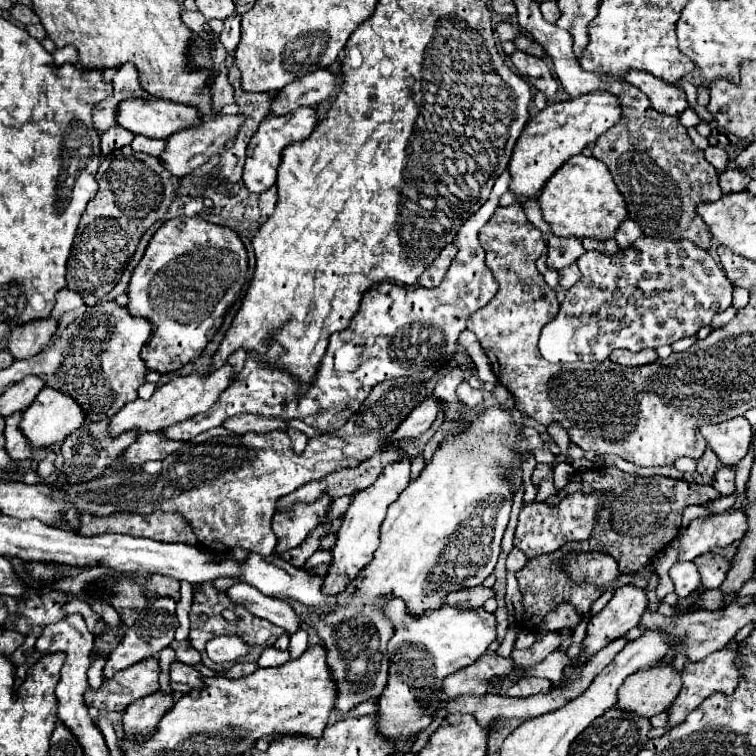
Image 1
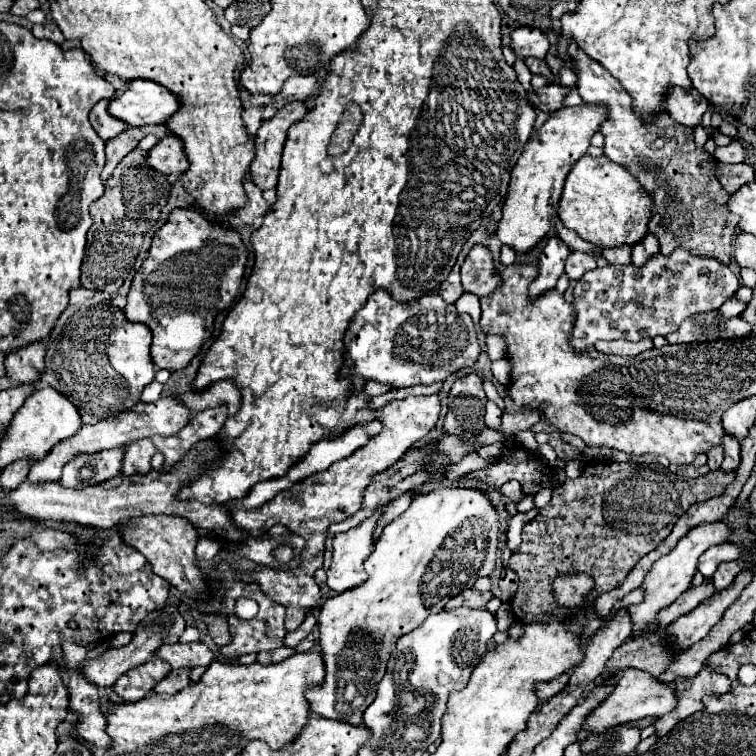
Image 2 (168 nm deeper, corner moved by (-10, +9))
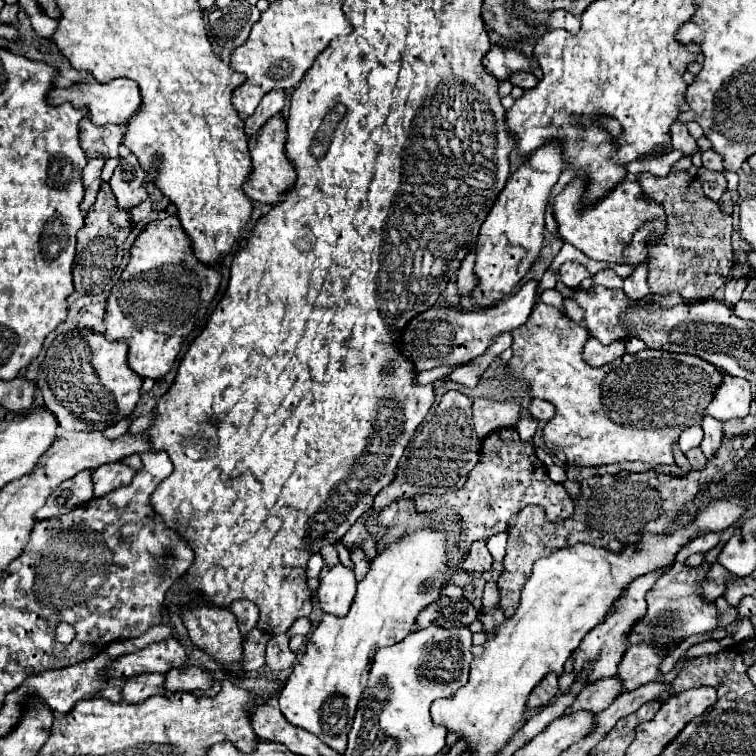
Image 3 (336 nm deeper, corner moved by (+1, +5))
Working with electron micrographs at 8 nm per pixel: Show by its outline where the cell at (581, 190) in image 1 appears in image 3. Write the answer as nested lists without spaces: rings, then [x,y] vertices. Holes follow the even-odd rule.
[[[578,174],[554,198],[554,218],[558,224],[560,238],[572,244],[574,248],[582,250],[592,260],[618,262],[618,264],[640,264],[640,260],[646,260],[648,258],[646,242],[642,240],[634,242],[634,234],[648,220],[664,222],[664,212],[660,210],[660,206],[656,206],[656,202],[648,202],[642,196],[640,184],[630,180],[624,180],[622,184],[614,186],[612,192],[602,196],[596,204],[582,206],[586,190],[588,190],[588,178]]]

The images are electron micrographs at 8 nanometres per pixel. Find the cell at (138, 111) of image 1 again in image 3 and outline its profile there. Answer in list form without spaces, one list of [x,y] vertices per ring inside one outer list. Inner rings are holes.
[[[116,78],[106,84],[100,84],[96,80],[88,80],[88,82],[76,84],[72,88],[54,88],[54,92],[50,92],[50,104],[62,104],[62,102],[72,102],[76,108],[88,108],[90,120],[96,126],[104,126],[104,124],[124,126],[130,122],[130,118],[142,106],[140,88],[134,80],[128,80],[128,78]]]

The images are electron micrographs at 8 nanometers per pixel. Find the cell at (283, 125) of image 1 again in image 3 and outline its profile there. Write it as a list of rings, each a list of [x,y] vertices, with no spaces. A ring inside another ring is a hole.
[[[282,114],[272,116],[256,136],[250,136],[250,156],[252,156],[252,172],[248,176],[248,180],[242,184],[242,190],[246,192],[248,198],[256,200],[256,202],[264,202],[264,204],[278,204],[282,198],[282,194],[294,184],[296,180],[296,172],[290,166],[290,162],[286,160],[284,154],[284,144],[286,144],[286,120],[282,118]]]

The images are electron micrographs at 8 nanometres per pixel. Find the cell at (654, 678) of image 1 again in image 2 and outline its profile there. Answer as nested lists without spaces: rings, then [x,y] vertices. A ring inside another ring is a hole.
[[[627,670],[619,678],[615,690],[595,710],[591,710],[591,714],[585,718],[583,728],[589,734],[595,734],[599,730],[605,732],[607,728],[615,728],[619,724],[627,724],[627,722],[641,720],[641,718],[647,718],[647,716],[663,716],[663,714],[671,712],[675,708],[675,704],[677,704],[677,698],[675,698],[673,686],[657,682],[653,676],[647,676],[647,672]]]

